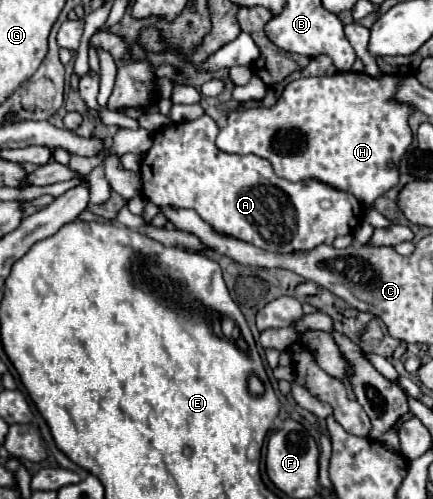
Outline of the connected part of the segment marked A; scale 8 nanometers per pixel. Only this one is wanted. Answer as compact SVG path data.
M201 116L197 120L171 124L153 136L153 146L141 158L141 196L169 208L191 208L195 210L215 232L223 236L231 236L243 242L249 242L261 250L289 254L289 252L307 252L319 244L331 244L337 236L353 234L361 224L363 206L353 198L353 194L345 194L341 190L333 190L321 182L289 182L279 178L269 162L249 156L225 154L217 150L217 124L209 116Z

